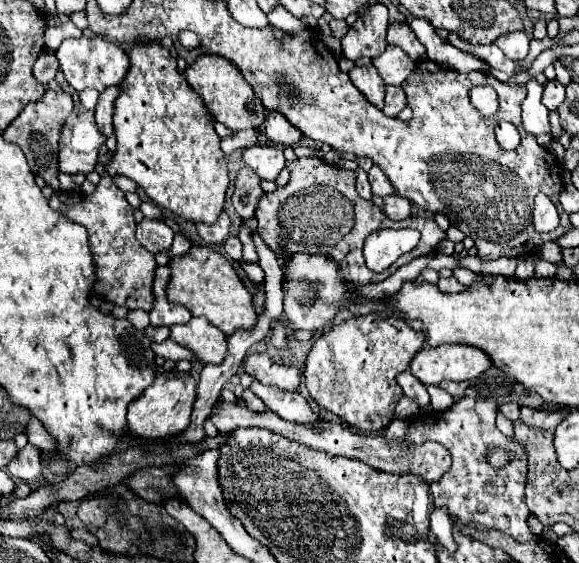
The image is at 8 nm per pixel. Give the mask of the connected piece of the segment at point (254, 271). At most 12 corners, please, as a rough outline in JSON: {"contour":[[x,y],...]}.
{"contour":[[258,263],[240,265],[256,286],[264,282],[264,272]]}

